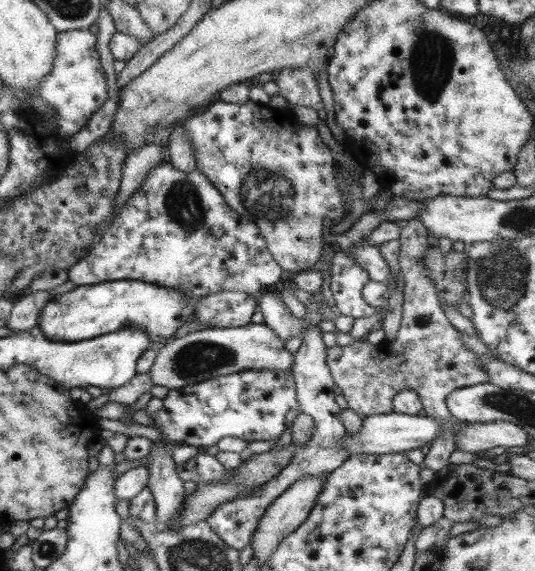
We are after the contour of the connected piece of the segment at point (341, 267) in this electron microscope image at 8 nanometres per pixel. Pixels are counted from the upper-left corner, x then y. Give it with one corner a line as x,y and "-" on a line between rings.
334,250
330,260
330,290
335,300
334,308
339,310
341,315
361,318
361,316
371,316
377,312
376,308
367,305
361,298
361,288
368,281
368,272
355,264
346,251

